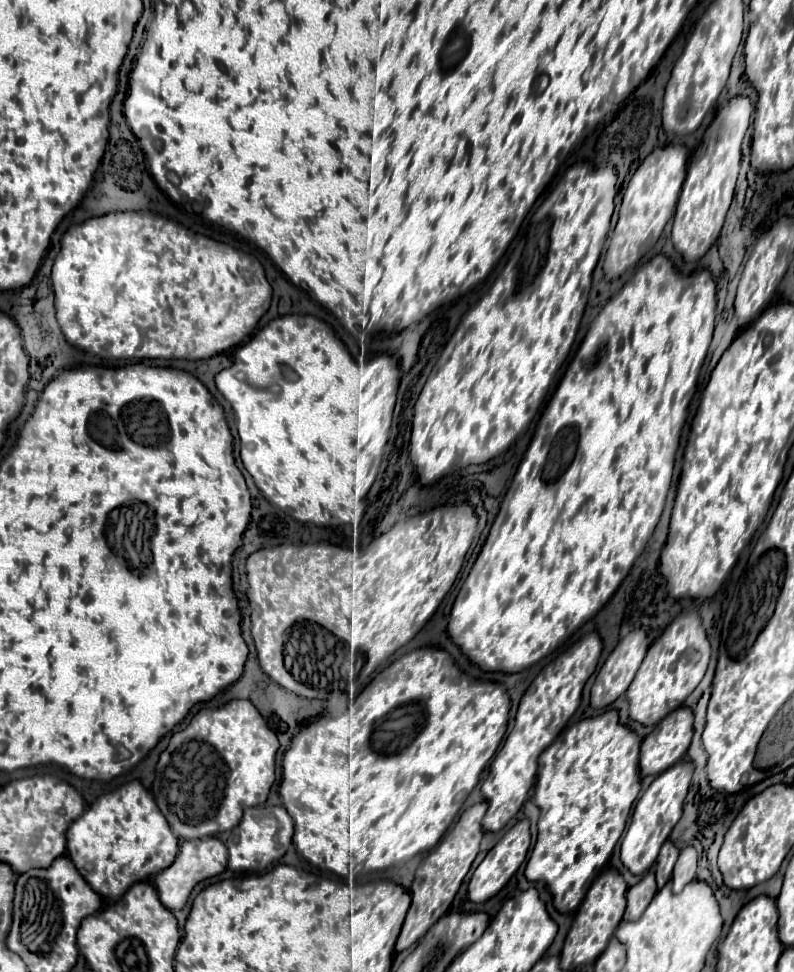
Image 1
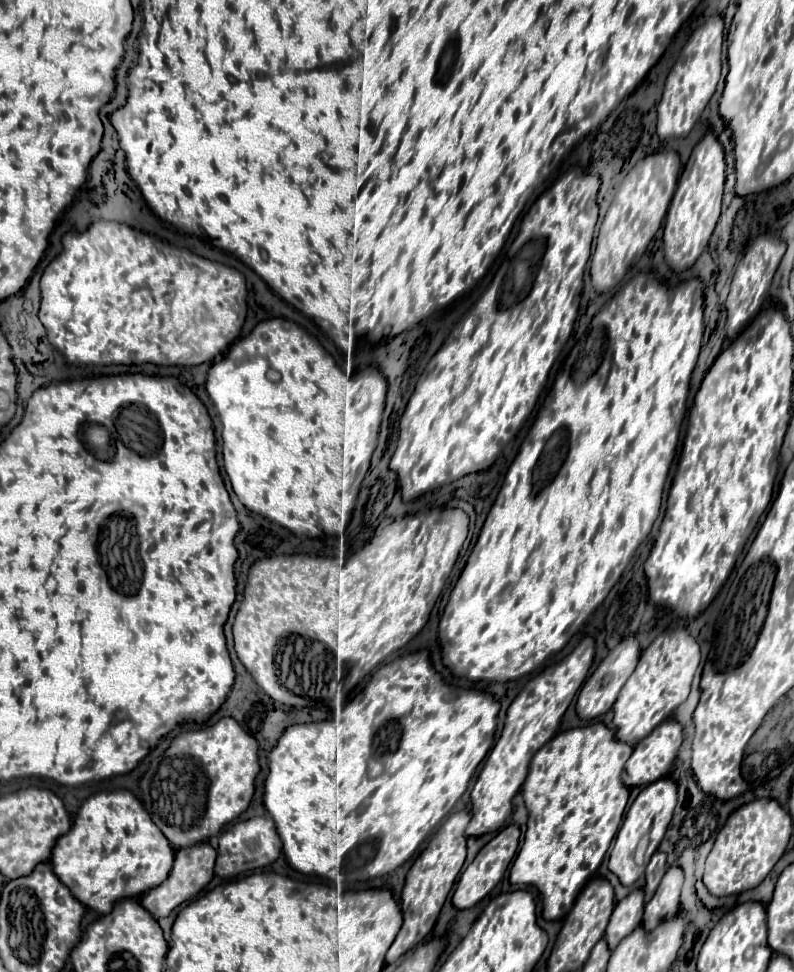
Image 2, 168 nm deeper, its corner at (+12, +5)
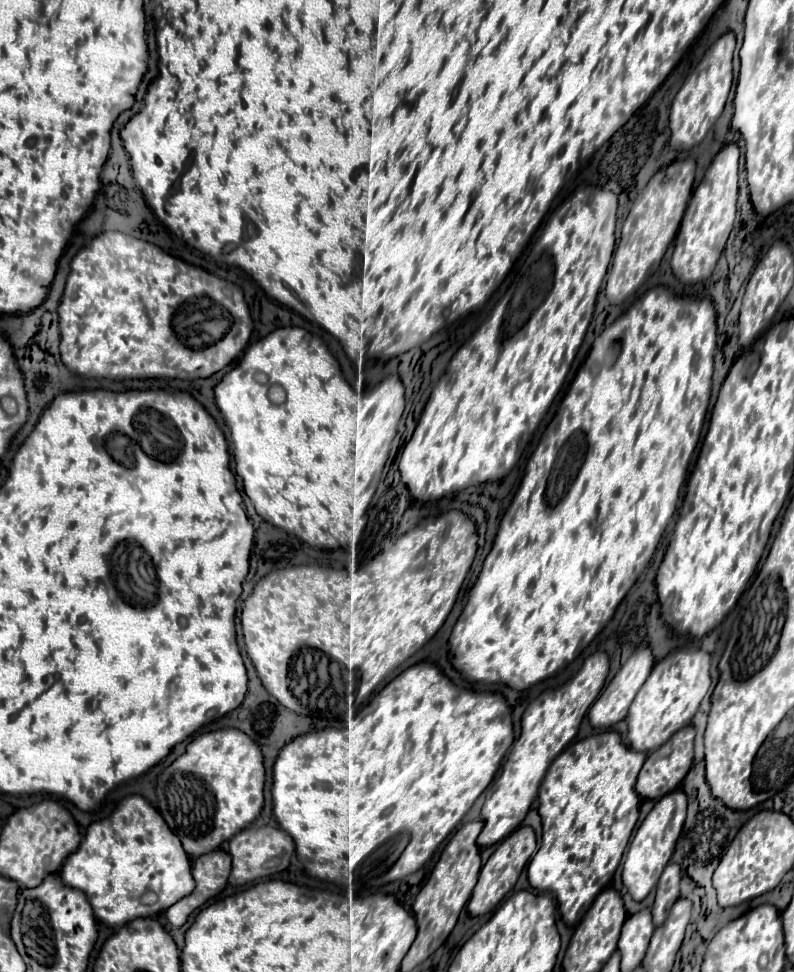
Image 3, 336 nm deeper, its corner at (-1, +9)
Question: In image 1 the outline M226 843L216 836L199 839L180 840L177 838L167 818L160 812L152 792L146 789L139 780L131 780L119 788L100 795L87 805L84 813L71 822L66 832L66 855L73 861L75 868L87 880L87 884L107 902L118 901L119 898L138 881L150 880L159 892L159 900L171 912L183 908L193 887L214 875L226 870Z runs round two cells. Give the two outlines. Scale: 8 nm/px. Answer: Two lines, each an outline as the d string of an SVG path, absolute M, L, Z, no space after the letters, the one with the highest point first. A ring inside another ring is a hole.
M139 780L100 795L71 822L66 832L66 855L87 884L107 902L118 901L131 885L150 880L171 865L179 845L180 839L173 834L152 792Z
M216 836L203 837L199 839L180 840L177 856L167 868L152 876L150 881L159 892L159 900L171 912L183 908L193 887L200 881L204 881L214 875L219 875L226 870L227 860L226 843Z

